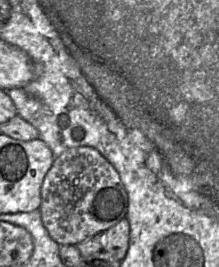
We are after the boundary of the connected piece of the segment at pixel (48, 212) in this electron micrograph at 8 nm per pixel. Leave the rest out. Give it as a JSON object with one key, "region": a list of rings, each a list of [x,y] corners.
{"region":[[[80,146],[56,157],[41,188],[42,222],[59,245],[77,245],[126,218],[128,195],[118,171],[95,148]]]}

